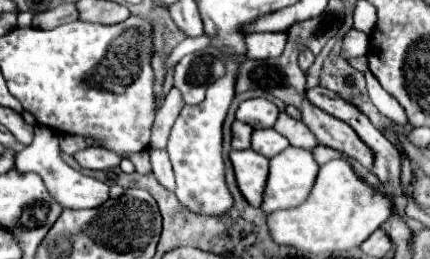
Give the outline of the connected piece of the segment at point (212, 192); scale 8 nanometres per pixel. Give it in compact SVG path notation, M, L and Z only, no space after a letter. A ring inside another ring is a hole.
M238 64L226 66L226 76L218 78L206 92L206 98L198 106L184 106L172 134L168 140L168 154L176 174L176 196L192 212L202 214L224 214L232 206L232 196L224 182L224 162L222 162L222 122L228 106L234 98Z

